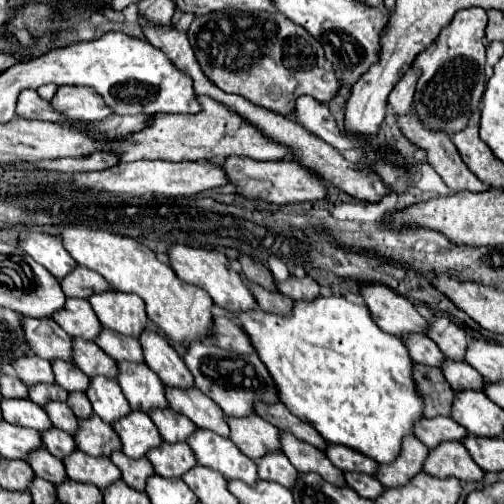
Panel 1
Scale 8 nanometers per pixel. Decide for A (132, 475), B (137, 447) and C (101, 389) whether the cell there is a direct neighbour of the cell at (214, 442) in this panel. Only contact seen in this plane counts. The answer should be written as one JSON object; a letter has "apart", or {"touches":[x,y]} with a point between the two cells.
{"A":"apart","B":"apart","C":"apart"}

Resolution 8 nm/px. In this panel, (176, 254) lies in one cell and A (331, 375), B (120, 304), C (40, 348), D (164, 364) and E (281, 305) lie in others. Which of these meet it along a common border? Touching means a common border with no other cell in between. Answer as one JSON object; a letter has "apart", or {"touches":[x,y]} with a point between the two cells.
{"A":{"touches":[244,311]},"B":"apart","C":"apart","D":"apart","E":{"touches":[252,294]}}

